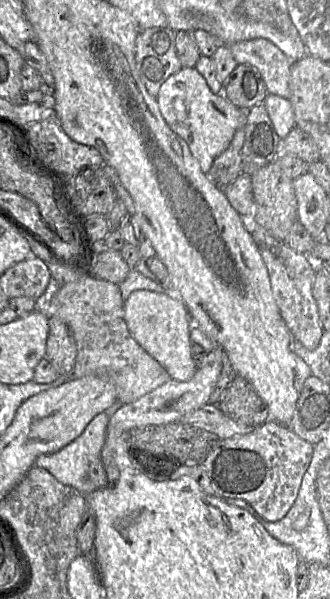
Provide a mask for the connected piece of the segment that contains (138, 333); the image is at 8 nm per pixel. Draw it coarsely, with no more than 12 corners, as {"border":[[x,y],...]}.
{"border":[[135,290],[124,320],[175,381],[196,373],[194,325],[172,293]]}

